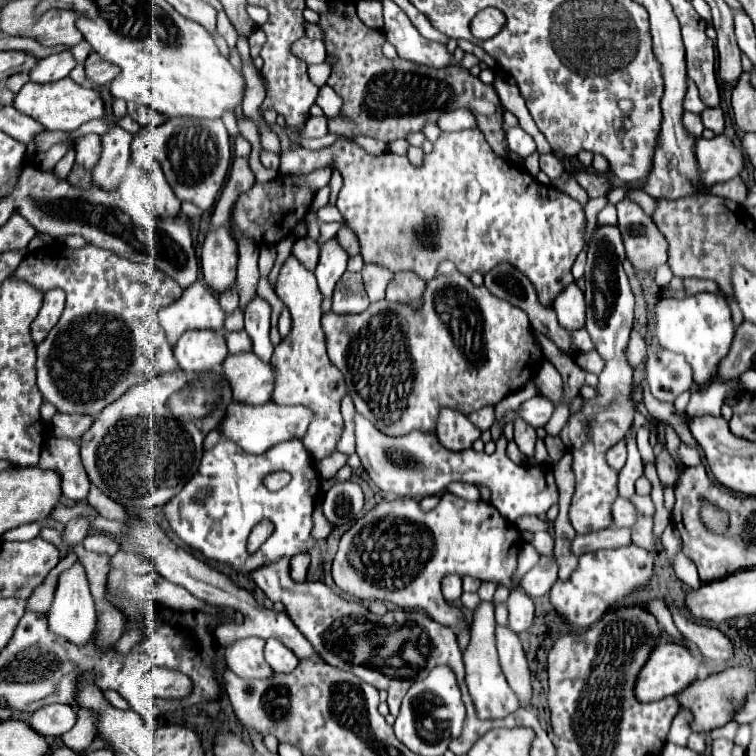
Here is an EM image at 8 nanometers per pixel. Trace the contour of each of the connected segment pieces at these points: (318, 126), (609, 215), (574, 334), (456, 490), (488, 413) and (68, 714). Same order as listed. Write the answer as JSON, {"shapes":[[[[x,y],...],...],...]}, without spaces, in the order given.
{"shapes":[[[[311,117],[307,123],[305,123],[305,135],[307,137],[323,137],[329,133],[329,127],[327,127],[327,117]]],[[[607,205],[599,217],[597,217],[597,223],[599,225],[617,225],[617,215],[615,215],[615,207],[613,205]]],[[[585,329],[571,331],[571,341],[573,341],[573,351],[591,351],[593,349],[591,337]]],[[[461,481],[449,483],[447,491],[461,497],[461,499],[479,499],[479,489],[475,485],[471,485],[471,483],[461,483]]],[[[483,407],[481,411],[471,413],[471,415],[469,415],[469,421],[471,421],[479,431],[487,431],[487,429],[493,425],[493,421],[495,421],[495,417],[493,417],[493,407]]],[[[53,703],[37,709],[31,715],[29,725],[41,735],[63,735],[75,725],[75,721],[77,721],[77,713],[71,705]]]]}

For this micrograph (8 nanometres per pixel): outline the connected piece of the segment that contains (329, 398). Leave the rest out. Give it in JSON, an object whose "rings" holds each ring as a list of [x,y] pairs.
{"rings":[[[293,255],[283,263],[277,283],[277,297],[291,311],[291,331],[289,335],[275,347],[271,363],[277,367],[277,391],[273,391],[273,401],[281,405],[305,405],[315,411],[313,423],[309,425],[307,437],[302,439],[307,452],[315,461],[330,456],[335,451],[335,443],[343,431],[343,417],[339,411],[339,403],[345,395],[343,375],[333,367],[325,351],[325,339],[321,331],[321,291],[317,287],[313,271],[301,265]]]}

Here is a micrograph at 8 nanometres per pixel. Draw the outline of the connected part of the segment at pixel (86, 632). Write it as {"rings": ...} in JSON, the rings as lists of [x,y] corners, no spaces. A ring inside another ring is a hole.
{"rings":[[[79,561],[71,569],[61,573],[53,605],[47,613],[47,621],[49,621],[49,631],[57,633],[59,637],[67,639],[69,643],[73,643],[77,647],[83,647],[89,643],[89,639],[95,631],[95,607],[93,607],[93,599],[89,593],[89,583],[87,583],[85,571]]]}

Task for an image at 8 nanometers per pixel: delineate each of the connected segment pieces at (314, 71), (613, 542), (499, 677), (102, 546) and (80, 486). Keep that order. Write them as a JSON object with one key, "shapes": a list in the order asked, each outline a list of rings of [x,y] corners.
{"shapes":[[[[327,63],[309,65],[309,79],[311,79],[315,85],[325,85],[327,79],[329,79],[329,73],[331,73],[331,67],[329,67]]],[[[607,527],[601,531],[593,531],[593,533],[585,533],[585,535],[577,535],[571,541],[571,553],[573,555],[583,555],[589,551],[599,551],[599,549],[617,549],[623,545],[631,543],[631,531],[625,529],[615,529],[615,527]]],[[[481,601],[481,605],[475,609],[475,619],[471,623],[471,643],[463,651],[463,663],[465,663],[465,681],[469,687],[469,695],[473,699],[475,711],[479,719],[501,719],[519,709],[519,699],[509,687],[499,661],[497,661],[497,649],[495,649],[495,617],[493,617],[493,603]]],[[[89,533],[83,541],[83,547],[87,551],[95,551],[95,553],[103,553],[103,555],[115,555],[119,551],[119,543],[117,539],[107,533]]],[[[51,437],[41,453],[39,467],[59,471],[63,479],[63,495],[71,501],[85,501],[89,491],[89,477],[81,465],[79,445],[73,439]]]]}

